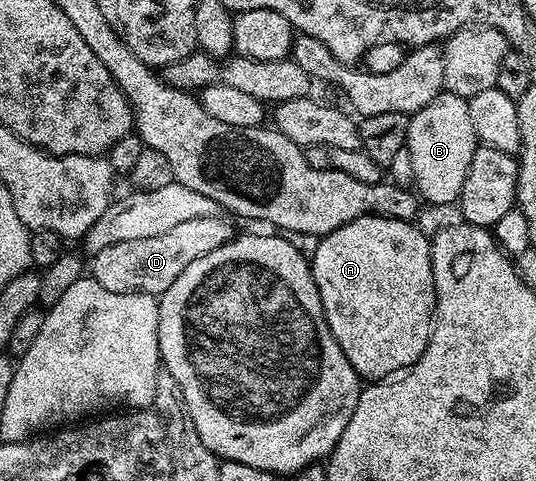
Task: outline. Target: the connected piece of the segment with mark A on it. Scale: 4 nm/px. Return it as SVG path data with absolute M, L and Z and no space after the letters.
M364 214L362 218L351 220L339 228L335 228L330 234L324 235L321 242L311 253L311 265L313 268L313 279L319 288L319 296L323 304L323 312L339 348L343 348L343 356L355 368L355 372L365 380L385 380L390 376L400 375L408 371L423 356L427 348L429 338L433 335L433 320L437 308L437 293L433 287L433 252L430 239L419 227L413 226L412 221L404 222L398 218L385 218L381 214Z

